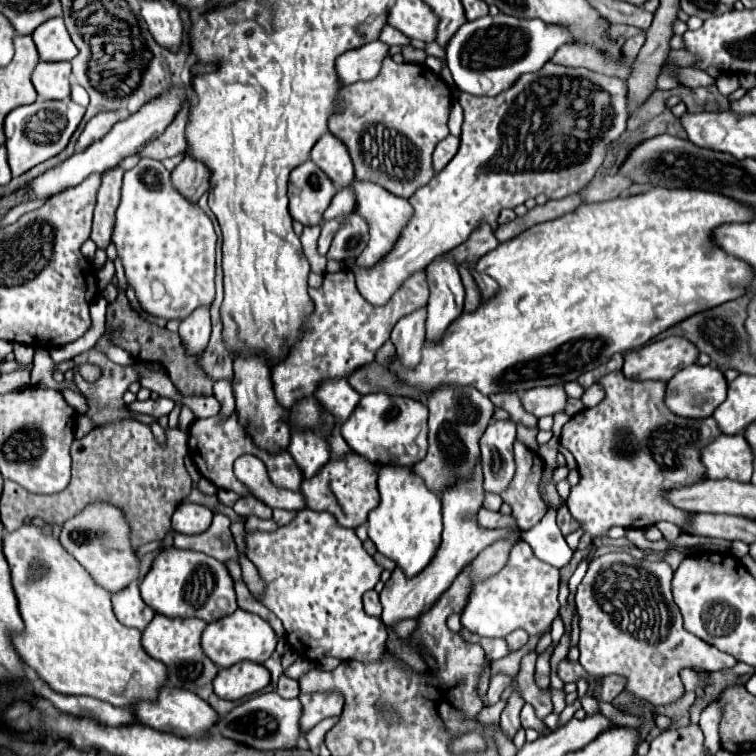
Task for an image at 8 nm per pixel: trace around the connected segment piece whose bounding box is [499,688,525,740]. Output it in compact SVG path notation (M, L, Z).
M517 688L513 690L513 694L509 696L509 702L501 714L501 730L507 734L509 740L513 740L513 736L517 734L517 730L521 728L521 720L519 720L519 712L521 712L521 706L523 706L523 698L517 694Z

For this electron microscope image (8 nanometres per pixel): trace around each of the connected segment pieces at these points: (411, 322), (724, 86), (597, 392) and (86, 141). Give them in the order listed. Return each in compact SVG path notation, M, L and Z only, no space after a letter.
M427 306L417 308L415 312L403 316L391 332L391 342L397 348L397 356L407 368L415 368L421 360L421 346L425 342L425 316Z
M723 72L716 78L715 85L719 92L728 97L731 93L740 87L737 74Z
M595 383L593 386L589 387L585 390L583 396L581 397L581 401L585 408L592 408L596 406L603 400L605 393L603 388L598 384Z
M103 112L103 114L97 114L95 118L91 118L85 124L85 128L83 128L83 132L75 144L75 152L83 152L95 140L101 140L113 128L115 122L119 122L119 116L115 112Z

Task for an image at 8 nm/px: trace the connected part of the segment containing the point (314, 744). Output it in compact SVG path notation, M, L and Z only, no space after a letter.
M327 718L327 720L323 720L323 722L319 722L309 734L307 734L307 742L309 742L309 748L311 748L311 752L319 752L319 746L323 744L323 738L325 738L325 734L327 734L327 730L329 728L333 728L333 724L337 722L339 718Z

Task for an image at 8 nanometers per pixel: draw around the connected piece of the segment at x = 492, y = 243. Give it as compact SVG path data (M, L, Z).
M481 224L471 236L467 242L463 242L461 246L457 246L451 254L453 258L457 260L457 264L461 264L465 258L471 260L471 266L483 256L487 254L489 250L497 248L497 238L493 236L493 230L487 226L487 224Z

